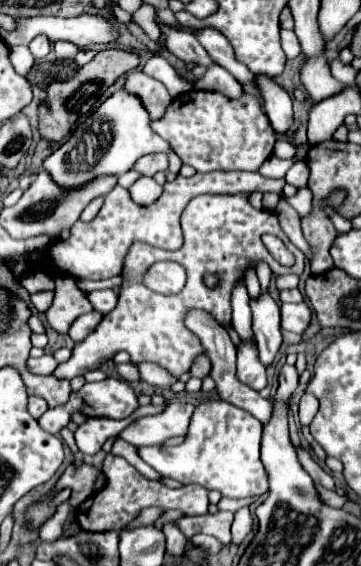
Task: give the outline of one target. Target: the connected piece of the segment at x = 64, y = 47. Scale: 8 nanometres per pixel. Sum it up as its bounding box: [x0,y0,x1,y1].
[53,42,79,60]

